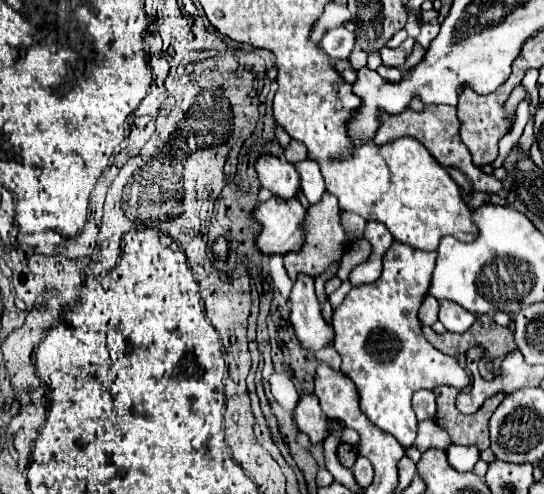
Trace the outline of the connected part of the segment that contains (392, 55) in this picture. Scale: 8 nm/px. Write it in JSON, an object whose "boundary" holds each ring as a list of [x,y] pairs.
{"boundary":[[[408,37],[408,39],[406,39],[400,47],[396,47],[396,49],[384,47],[384,51],[382,51],[382,61],[384,61],[384,65],[402,69],[404,63],[406,63],[406,59],[408,59],[408,55],[412,53],[412,47],[414,47],[414,39],[412,39],[412,37]]]}

